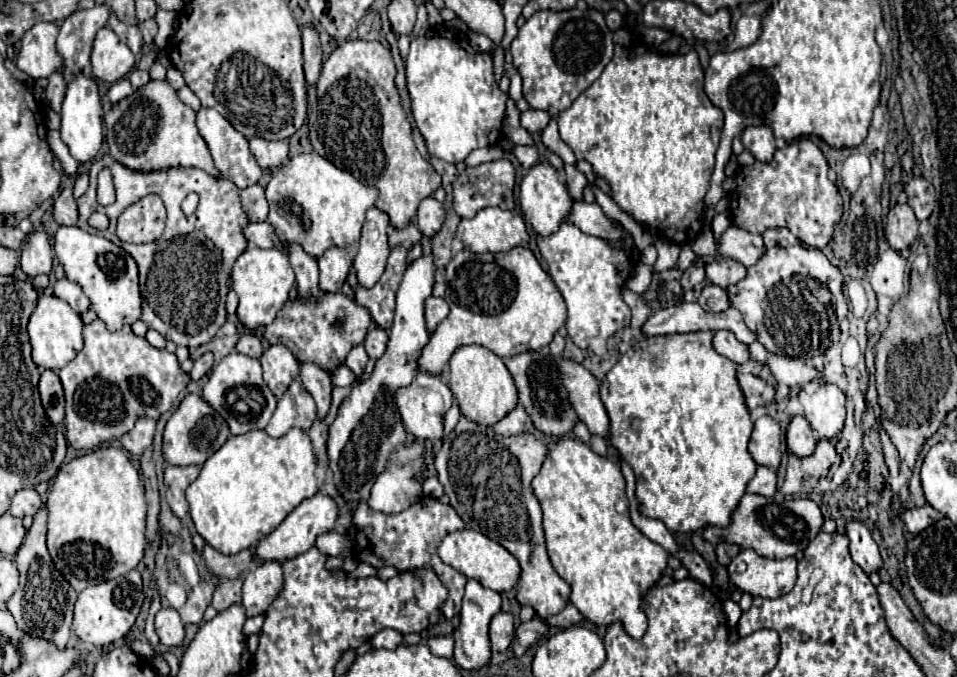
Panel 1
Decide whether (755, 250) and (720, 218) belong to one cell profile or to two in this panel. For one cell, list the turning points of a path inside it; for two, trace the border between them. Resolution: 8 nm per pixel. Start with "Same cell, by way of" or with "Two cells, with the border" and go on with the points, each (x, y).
Two cells, with the border (717, 243), (721, 240), (723, 233), (726, 233), (727, 229), (730, 228), (732, 224)

